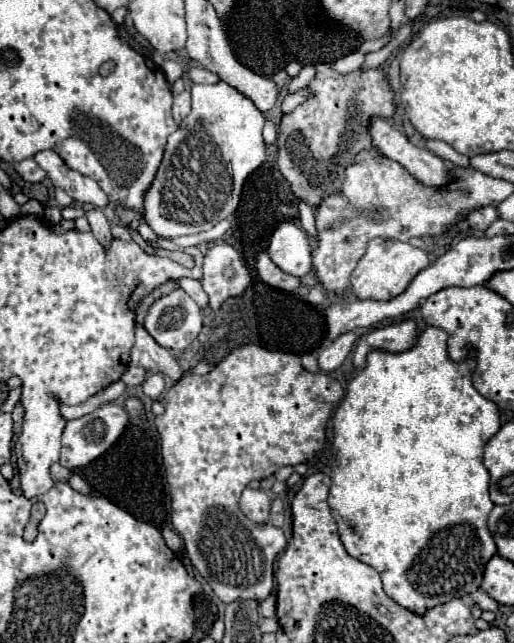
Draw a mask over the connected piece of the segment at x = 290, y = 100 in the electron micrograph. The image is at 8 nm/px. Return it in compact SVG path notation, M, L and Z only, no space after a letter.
M303 88L303 90L295 92L295 94L289 94L289 96L283 100L283 104L281 104L281 116L285 116L287 112L293 112L293 108L299 106L307 96L309 96L307 88Z

